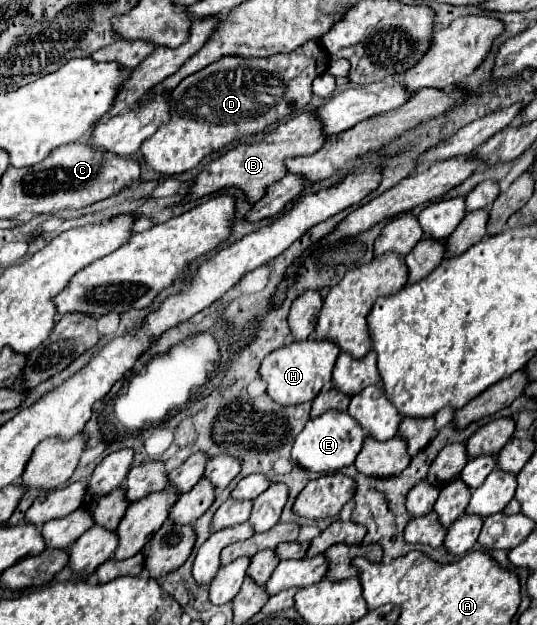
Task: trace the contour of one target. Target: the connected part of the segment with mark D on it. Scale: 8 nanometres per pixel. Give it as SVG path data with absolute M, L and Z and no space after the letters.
M308 41L292 53L276 53L262 59L226 55L180 81L172 91L172 119L142 143L142 157L162 175L190 171L204 157L220 151L228 143L254 137L286 115L296 115L306 109L312 99L312 81L328 71L328 67L328 53L318 41Z

